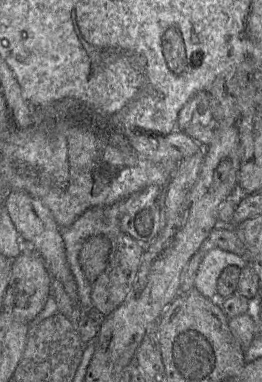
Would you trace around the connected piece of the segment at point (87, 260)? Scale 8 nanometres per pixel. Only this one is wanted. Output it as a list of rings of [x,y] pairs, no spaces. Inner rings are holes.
[[[94,235],[84,241],[79,253],[79,262],[90,283],[105,270],[110,249],[111,243],[104,235]]]

